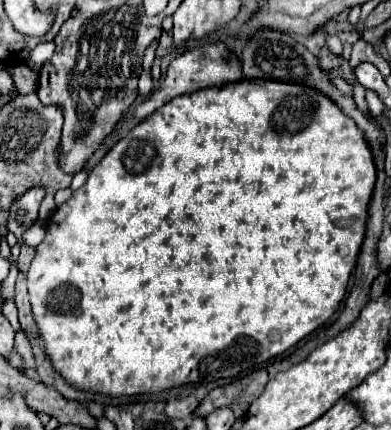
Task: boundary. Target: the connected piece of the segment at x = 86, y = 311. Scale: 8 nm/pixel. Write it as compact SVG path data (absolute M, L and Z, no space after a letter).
M245 79L175 97L117 141L89 171L85 185L45 221L45 239L35 247L35 257L27 273L29 303L39 337L43 339L45 355L71 387L109 397L159 393L187 383L231 379L253 369L253 365L281 355L311 335L339 309L365 237L367 205L373 185L375 163L363 133L353 119L345 117L333 101L315 89L293 83Z

